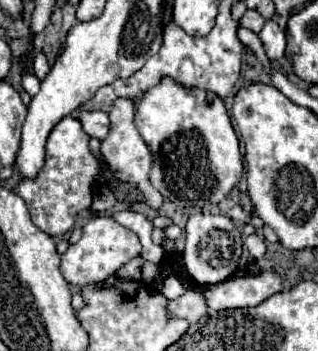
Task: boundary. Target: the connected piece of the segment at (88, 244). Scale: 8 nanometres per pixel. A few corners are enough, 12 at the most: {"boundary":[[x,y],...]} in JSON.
{"boundary":[[95,216],[61,256],[69,284],[105,280],[141,254],[137,234]]}

